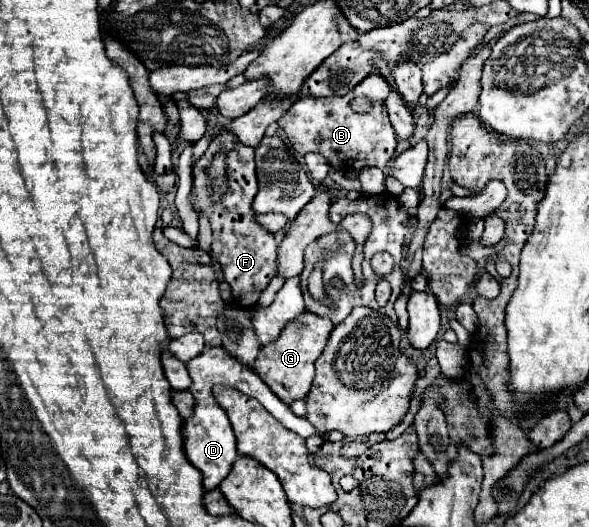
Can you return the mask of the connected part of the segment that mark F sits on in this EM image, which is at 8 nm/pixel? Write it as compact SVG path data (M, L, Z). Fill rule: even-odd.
M229 133L231 191L229 191L229 197L221 197L219 201L211 199L213 189L211 189L211 183L207 181L207 165L219 153L219 149L223 149L223 143L221 143L221 147L209 147L209 151L195 163L191 203L195 205L195 209L201 209L211 221L213 243L211 243L209 255L221 265L223 277L231 285L233 299L241 307L251 309L251 307L257 305L259 295L265 291L265 287L269 285L269 281L277 273L277 241L275 241L273 233L265 231L261 225L257 225L257 229L253 227L251 203L253 203L253 197L259 189L257 187L257 175L255 175L255 159L253 159L255 151L247 145L241 145L233 133Z

